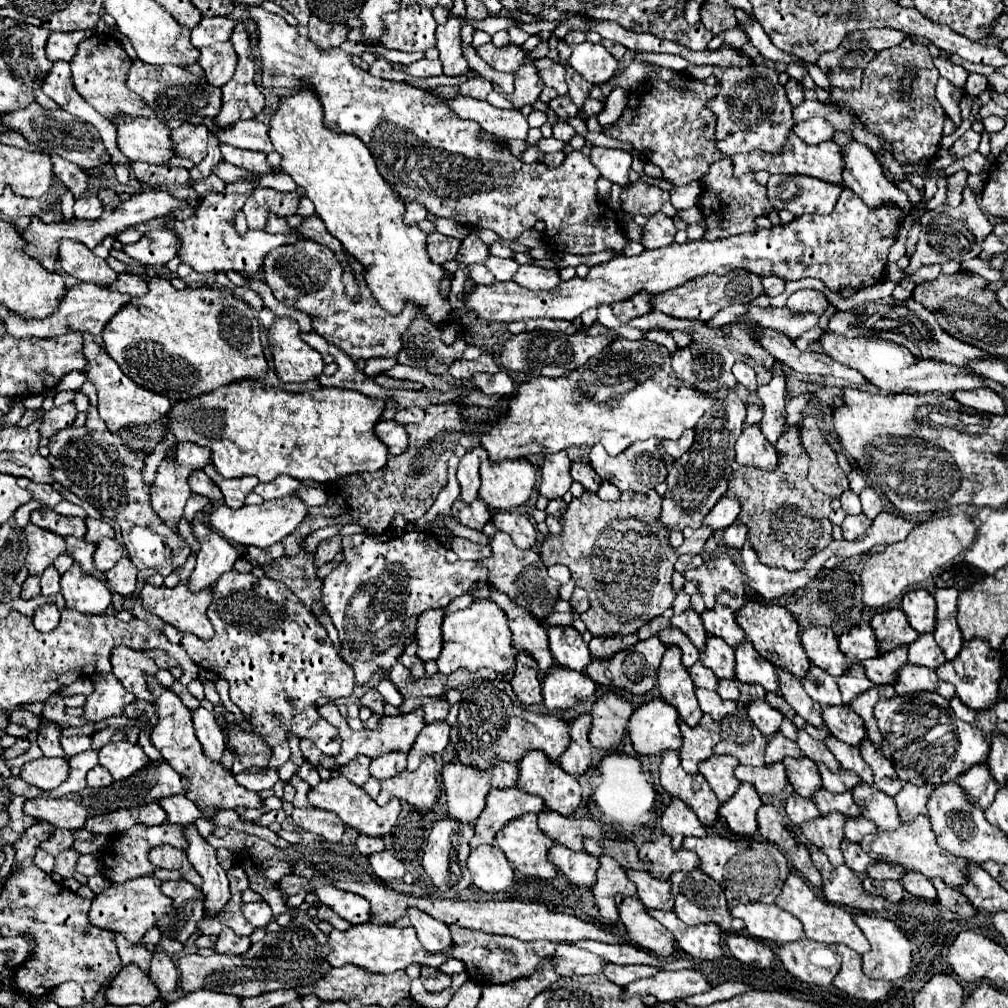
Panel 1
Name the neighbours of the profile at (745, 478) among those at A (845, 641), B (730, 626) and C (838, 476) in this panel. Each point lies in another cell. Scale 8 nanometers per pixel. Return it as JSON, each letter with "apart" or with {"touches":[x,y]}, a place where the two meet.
{"A":"apart","B":"apart","C":{"touches":[808,466]}}

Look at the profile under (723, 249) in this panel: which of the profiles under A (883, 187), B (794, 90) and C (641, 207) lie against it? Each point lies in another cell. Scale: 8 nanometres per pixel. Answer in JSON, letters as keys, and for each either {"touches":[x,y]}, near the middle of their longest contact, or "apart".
{"A":{"touches":[873,206]},"B":"apart","C":"apart"}

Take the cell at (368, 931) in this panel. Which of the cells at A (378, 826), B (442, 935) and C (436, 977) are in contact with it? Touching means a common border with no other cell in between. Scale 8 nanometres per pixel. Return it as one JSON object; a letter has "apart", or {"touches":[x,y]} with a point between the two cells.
{"A":"apart","B":{"touches":[423,945]},"C":{"touches":[430,966]}}

